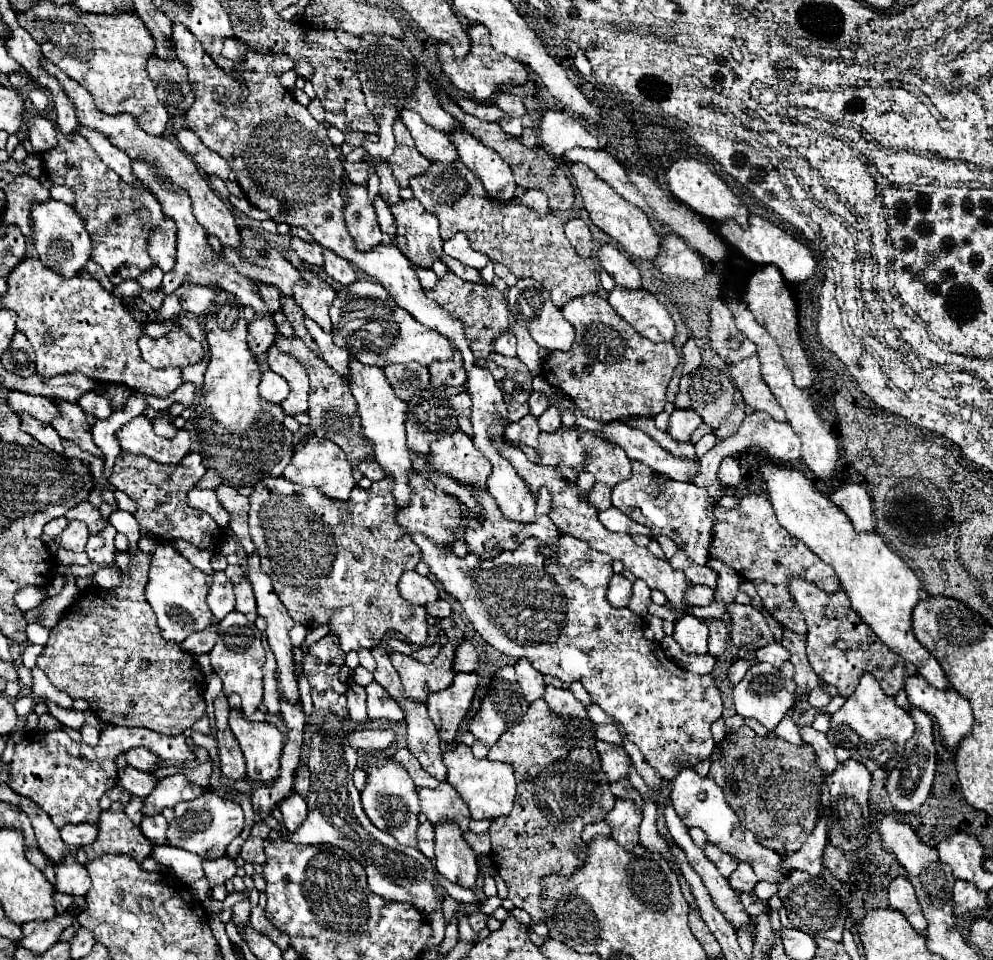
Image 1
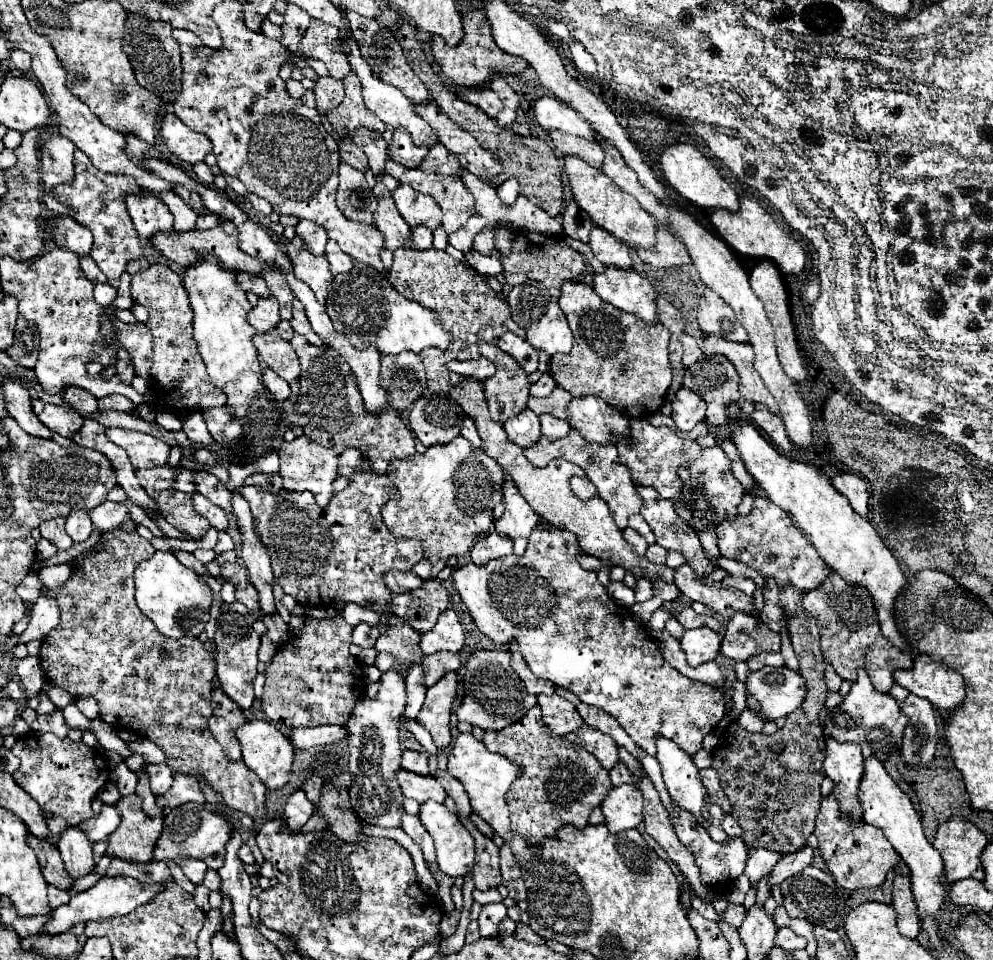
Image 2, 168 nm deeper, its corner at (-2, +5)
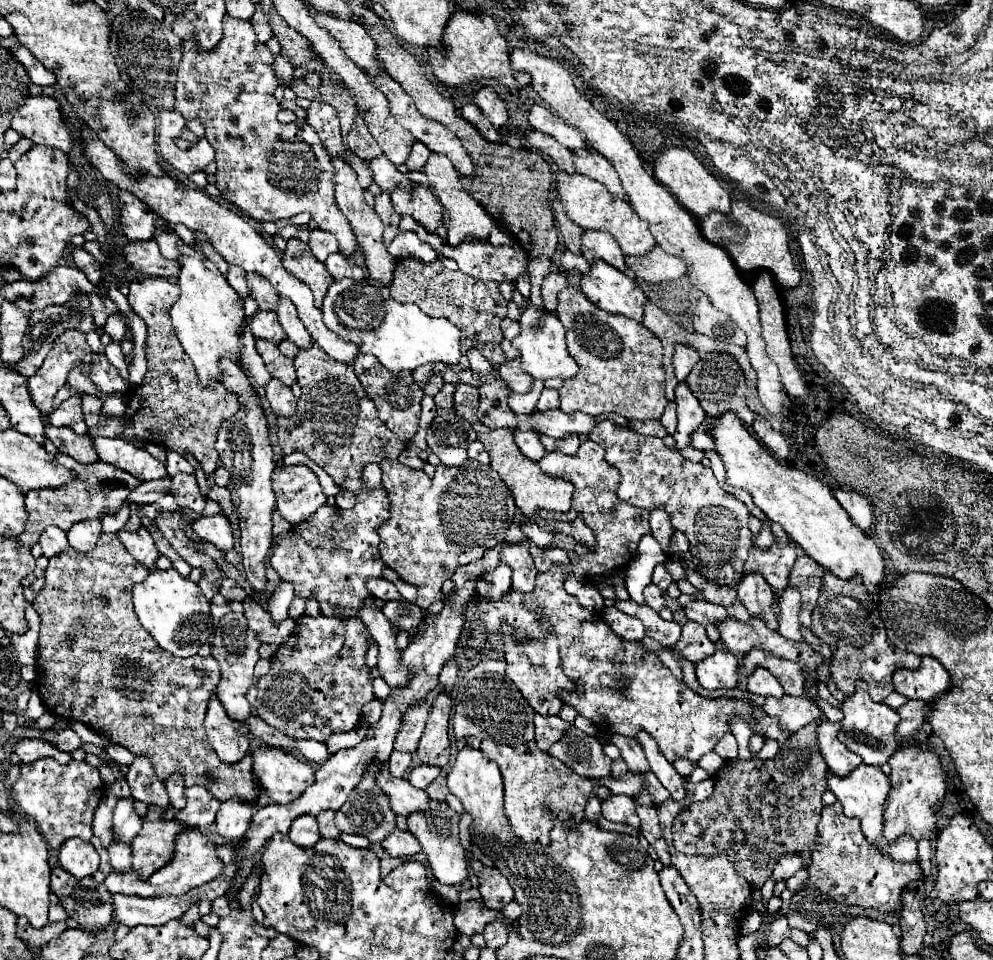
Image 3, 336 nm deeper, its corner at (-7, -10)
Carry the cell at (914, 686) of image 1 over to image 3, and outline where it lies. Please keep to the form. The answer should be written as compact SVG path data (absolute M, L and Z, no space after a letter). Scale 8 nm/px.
M921 657L919 669L897 669L893 673L893 687L907 699L931 703L951 687L951 677L935 657Z

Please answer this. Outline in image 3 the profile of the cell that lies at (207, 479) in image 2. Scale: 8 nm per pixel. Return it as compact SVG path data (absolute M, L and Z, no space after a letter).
M185 473L173 475L169 493L173 497L177 497L177 505L181 505L181 507L189 507L197 513L201 513L203 507L205 507L205 499L201 497L195 475L185 475Z

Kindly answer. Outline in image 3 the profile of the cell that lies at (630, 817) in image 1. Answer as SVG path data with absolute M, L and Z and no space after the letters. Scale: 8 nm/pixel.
M611 795L601 801L601 813L605 819L615 823L627 823L631 827L639 827L639 817L635 811L635 801L625 795Z

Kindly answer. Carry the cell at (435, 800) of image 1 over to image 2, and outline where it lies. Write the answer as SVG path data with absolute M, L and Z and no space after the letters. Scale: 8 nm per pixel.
M400 770L396 778L402 786L404 796L414 798L418 804L424 804L428 800L436 800L436 802L444 804L444 800L448 798L448 794L440 786L440 782L436 782L436 778L432 778L432 776L416 776L408 770Z

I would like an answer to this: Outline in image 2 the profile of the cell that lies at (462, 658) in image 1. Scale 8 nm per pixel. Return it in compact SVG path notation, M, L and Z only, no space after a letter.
M442 650L442 652L436 652L436 654L424 656L424 668L426 668L426 680L424 680L424 684L432 686L444 674L448 674L452 670L458 670L460 666L462 666L462 654L460 652Z

